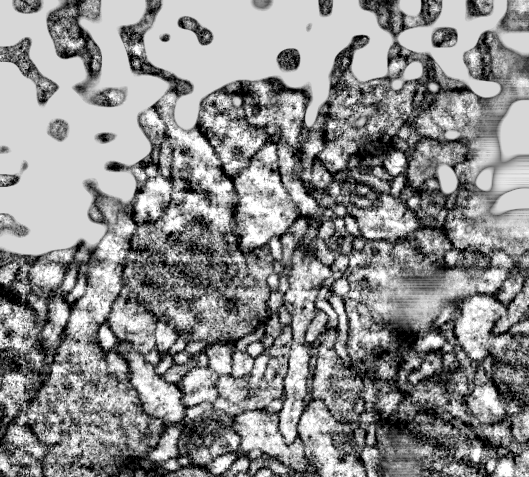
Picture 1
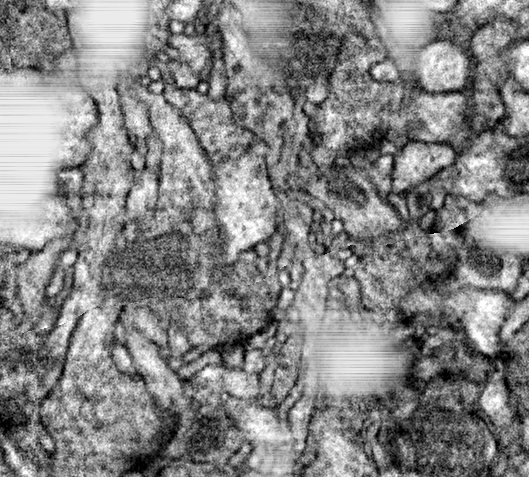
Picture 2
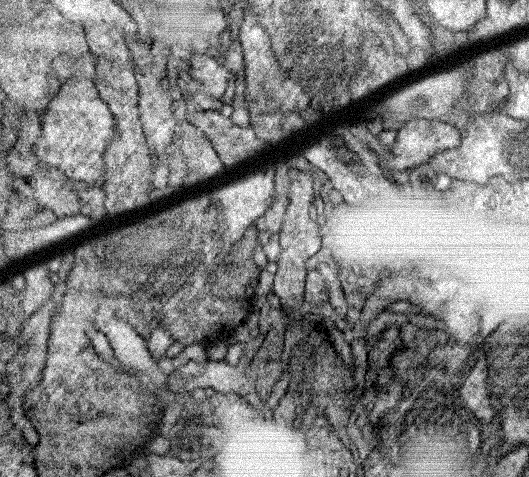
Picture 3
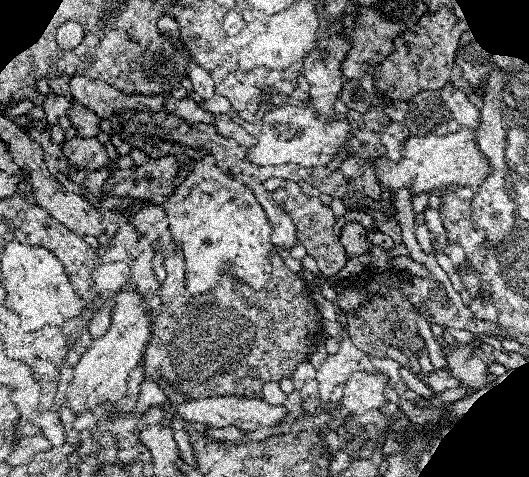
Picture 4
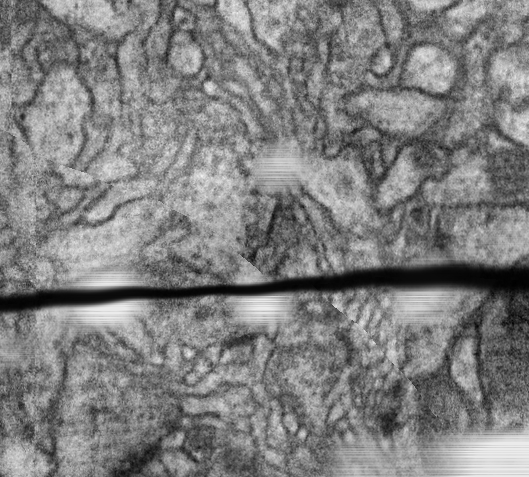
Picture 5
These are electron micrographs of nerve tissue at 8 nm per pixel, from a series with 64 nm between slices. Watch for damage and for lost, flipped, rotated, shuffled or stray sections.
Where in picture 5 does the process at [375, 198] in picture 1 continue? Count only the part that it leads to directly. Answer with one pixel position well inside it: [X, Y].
[344, 188]

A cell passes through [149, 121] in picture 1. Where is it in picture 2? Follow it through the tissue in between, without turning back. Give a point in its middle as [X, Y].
[137, 120]

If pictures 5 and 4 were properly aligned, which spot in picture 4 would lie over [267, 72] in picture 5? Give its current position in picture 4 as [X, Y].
[158, 110]

